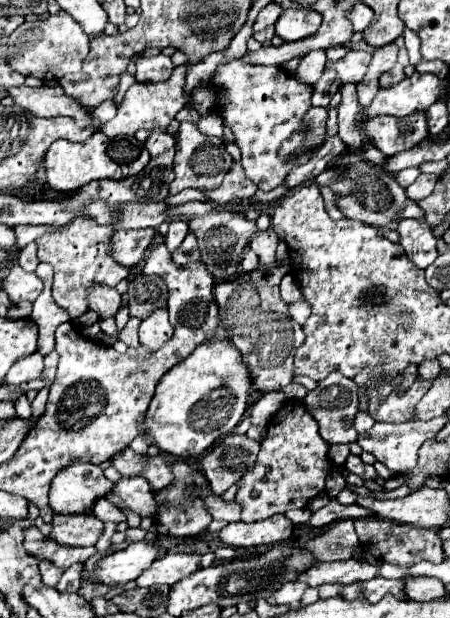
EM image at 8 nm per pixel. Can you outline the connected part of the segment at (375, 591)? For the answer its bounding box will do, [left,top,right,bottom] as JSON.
[358,578,406,602]

